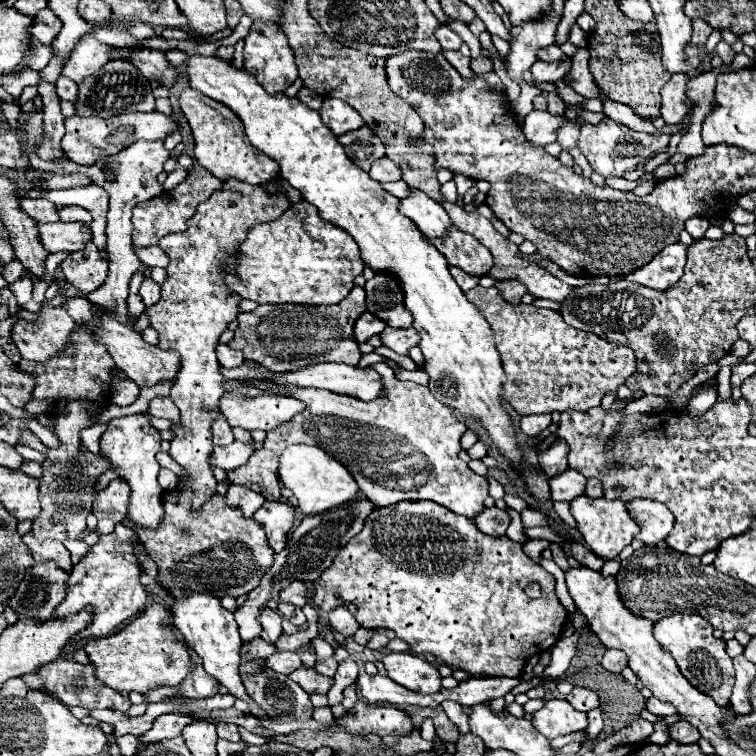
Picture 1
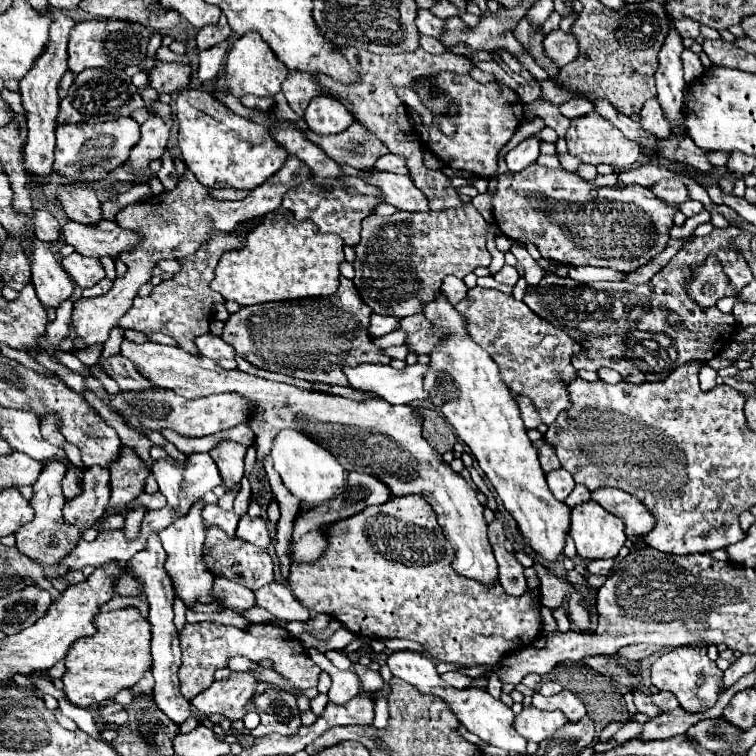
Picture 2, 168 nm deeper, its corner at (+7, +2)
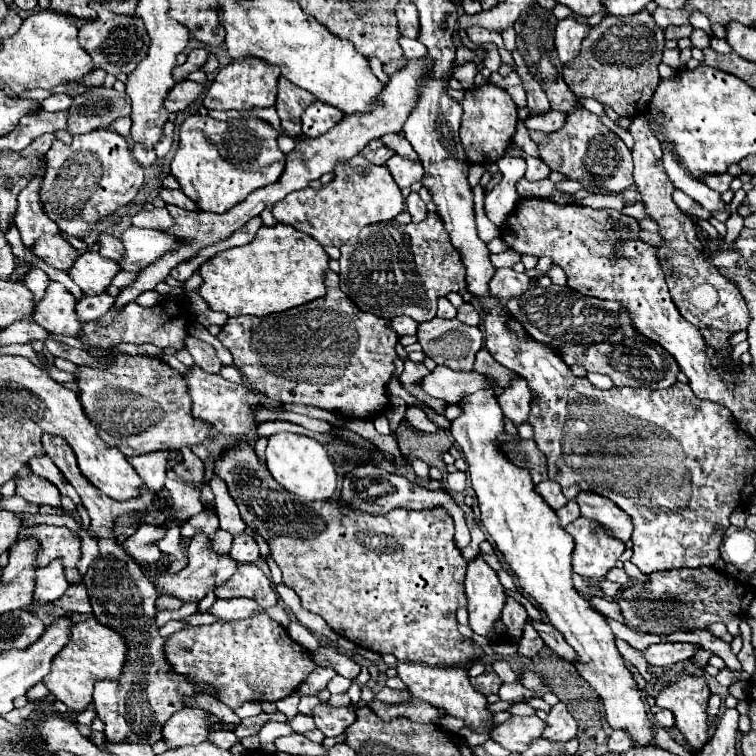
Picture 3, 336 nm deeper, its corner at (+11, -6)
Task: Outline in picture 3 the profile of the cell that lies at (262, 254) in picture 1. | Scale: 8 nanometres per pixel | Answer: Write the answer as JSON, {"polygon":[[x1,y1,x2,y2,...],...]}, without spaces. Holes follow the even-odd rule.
{"polygon":[[275,224,273,228,261,226,249,244,219,252,199,268,203,276,199,294,211,310,225,312,227,316,265,316,323,298,327,268,329,256,325,248,309,234,287,224]]}

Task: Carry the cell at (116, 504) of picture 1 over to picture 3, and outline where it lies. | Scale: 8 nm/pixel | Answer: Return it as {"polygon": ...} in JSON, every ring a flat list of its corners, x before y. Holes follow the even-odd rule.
{"polygon":[[151,452,149,456,129,456,127,462,141,476,143,486,139,492,159,492,165,484,167,472,167,454,169,452]]}

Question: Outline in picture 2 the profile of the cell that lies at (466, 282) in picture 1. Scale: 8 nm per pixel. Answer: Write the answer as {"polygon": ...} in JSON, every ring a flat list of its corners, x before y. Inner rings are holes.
{"polygon":[[447,276,443,280,443,286,441,286,441,294,451,302,451,304,457,304,459,300,465,298,467,294,467,286,463,280,455,278,455,276]]}

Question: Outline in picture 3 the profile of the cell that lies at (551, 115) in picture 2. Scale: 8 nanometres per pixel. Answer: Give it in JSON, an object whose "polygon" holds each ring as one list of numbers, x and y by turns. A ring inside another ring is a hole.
{"polygon":[[517,50,513,52,513,58,515,58,515,64,517,64,517,74,521,76,523,88,527,92,529,114,531,116,535,116,535,114,547,114,551,110,551,106,549,106,549,100,547,100,543,88,537,84,537,80,533,80,533,76,529,76,529,72,525,68,525,62,521,60,521,54]]}

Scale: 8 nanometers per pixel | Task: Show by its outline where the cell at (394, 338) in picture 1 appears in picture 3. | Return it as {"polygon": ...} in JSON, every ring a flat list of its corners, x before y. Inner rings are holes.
{"polygon":[[433,318,421,322,417,328,417,342,423,346,427,358,439,366,447,366,459,372,473,370,475,354,483,346,483,332,453,320]]}

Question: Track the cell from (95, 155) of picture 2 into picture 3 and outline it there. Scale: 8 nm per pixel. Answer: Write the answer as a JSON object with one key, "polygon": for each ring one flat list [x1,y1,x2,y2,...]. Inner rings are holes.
{"polygon":[[93,130,73,136,71,144,55,140,45,158,47,172,41,186,45,212,49,212,65,234,75,238,81,238,97,220,131,202,143,184,143,168,131,156,127,140,113,130]]}

